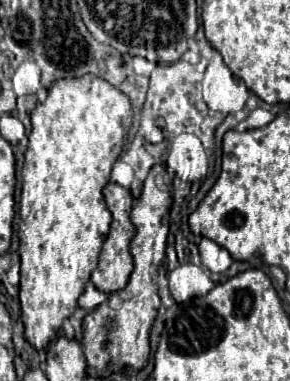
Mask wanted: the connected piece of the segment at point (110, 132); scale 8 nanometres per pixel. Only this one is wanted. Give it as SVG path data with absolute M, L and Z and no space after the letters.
M83 76L83 78L73 78L73 80L59 80L57 84L53 84L49 88L49 96L43 104L37 104L37 108L31 112L31 134L29 134L29 146L25 152L25 162L23 162L23 188L21 188L21 200L19 200L19 256L21 256L21 290L19 290L19 300L21 300L21 320L25 326L25 340L35 348L35 350L43 350L47 348L47 344L59 334L61 324L65 318L69 318L75 310L77 310L77 300L79 296L85 292L85 284L91 278L91 272L97 268L97 260L99 260L99 252L103 246L103 240L109 232L109 224L111 224L111 212L103 200L103 188L109 182L109 174L111 174L111 166L113 162L119 158L121 150L123 150L123 142L125 142L125 134L131 128L131 120L133 120L133 112L129 106L129 98L121 92L117 92L117 88L113 88L109 82L97 78L97 76Z

